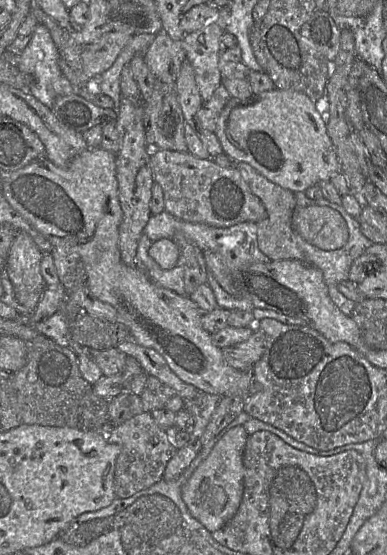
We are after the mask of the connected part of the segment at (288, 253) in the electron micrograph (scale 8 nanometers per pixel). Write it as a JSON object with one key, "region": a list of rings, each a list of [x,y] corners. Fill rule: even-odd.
{"region":[[[233,162],[233,164],[250,186],[252,193],[262,201],[267,211],[267,217],[257,223],[257,241],[260,250],[271,261],[299,260],[307,262],[306,255],[297,244],[292,232],[292,215],[296,205],[294,192],[271,182],[248,163]]]}

